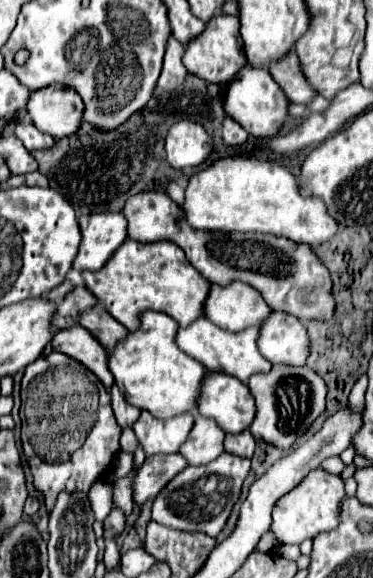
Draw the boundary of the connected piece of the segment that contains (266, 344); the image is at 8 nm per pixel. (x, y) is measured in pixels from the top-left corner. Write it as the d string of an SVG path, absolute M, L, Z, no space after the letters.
M270 312L270 320L258 328L258 350L272 364L302 366L308 352L302 322L286 312Z

